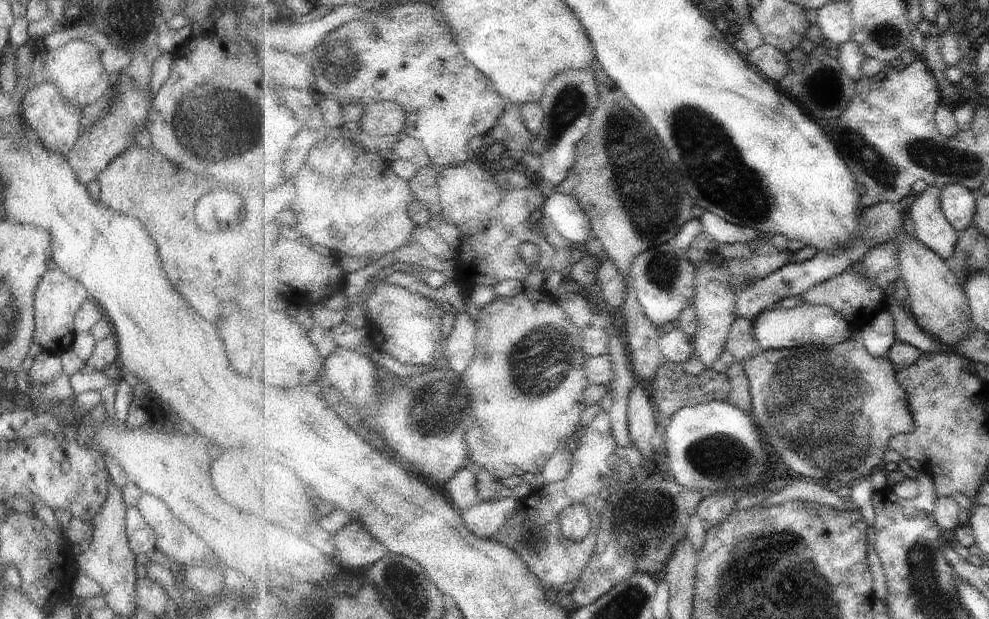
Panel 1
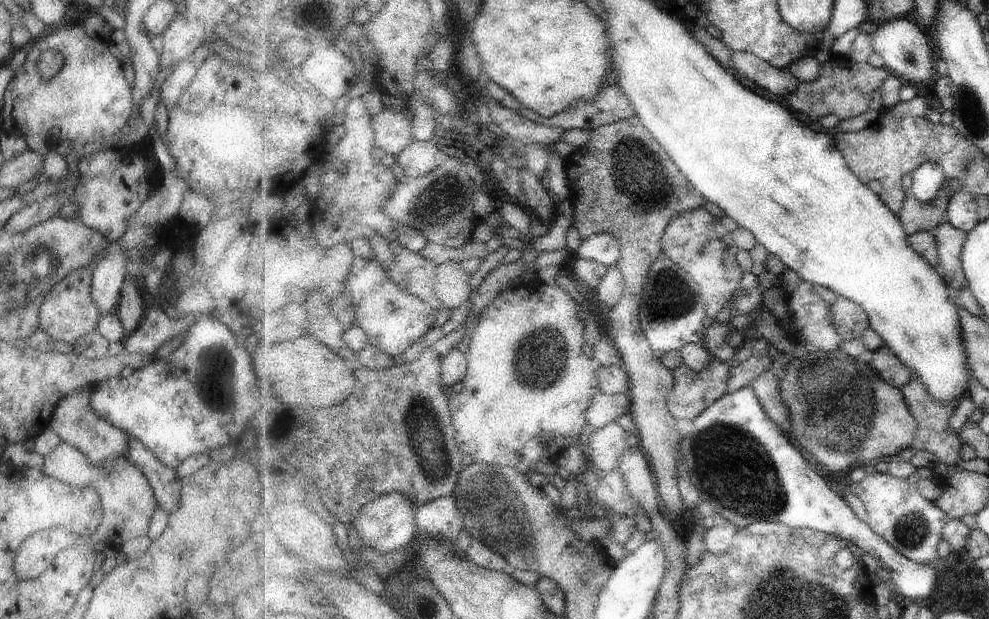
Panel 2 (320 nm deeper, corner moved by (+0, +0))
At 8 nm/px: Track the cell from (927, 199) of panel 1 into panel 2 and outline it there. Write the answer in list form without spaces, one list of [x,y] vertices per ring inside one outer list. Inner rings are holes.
[[[928,162],[916,168],[912,173],[913,186],[909,195],[921,202],[935,202],[940,197],[940,190],[947,180],[944,168],[937,163]]]

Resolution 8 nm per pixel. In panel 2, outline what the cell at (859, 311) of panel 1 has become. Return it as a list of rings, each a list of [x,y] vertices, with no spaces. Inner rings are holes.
[[[837,296],[831,306],[834,323],[844,340],[862,338],[864,332],[870,328],[868,314],[860,304]]]

